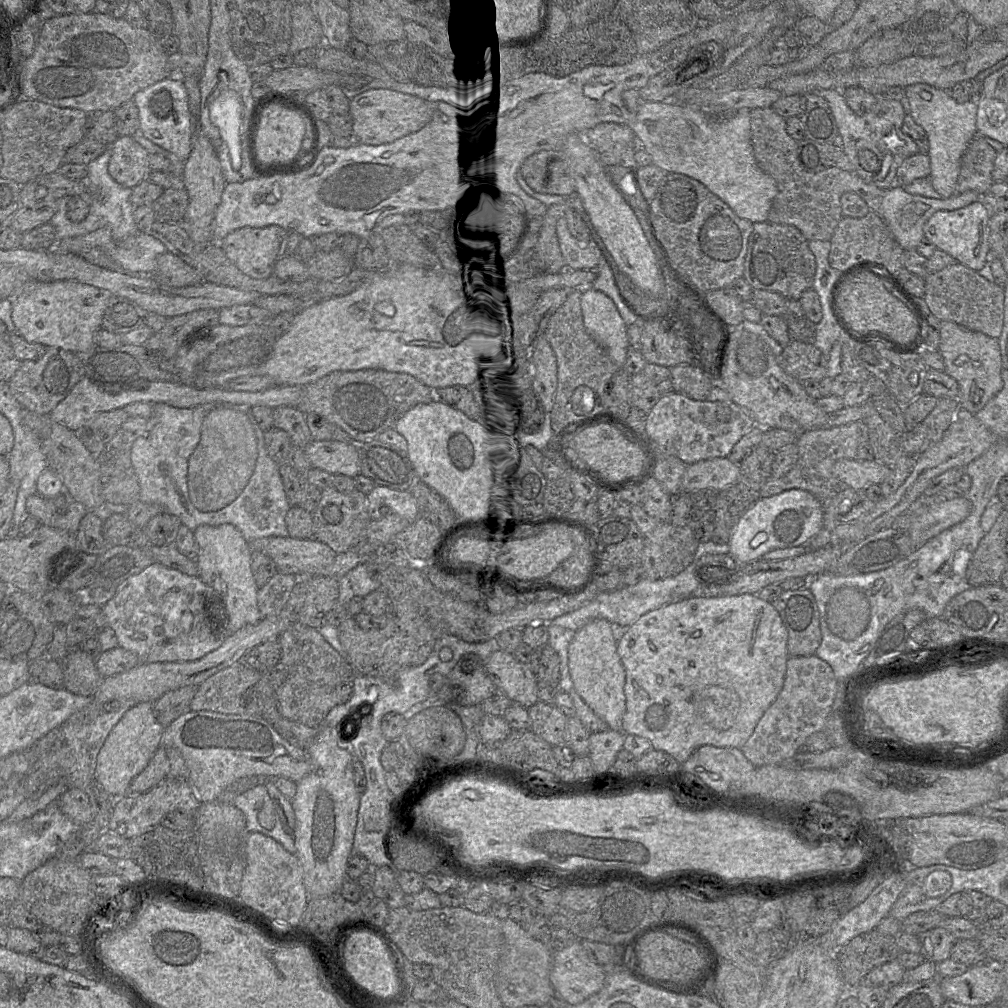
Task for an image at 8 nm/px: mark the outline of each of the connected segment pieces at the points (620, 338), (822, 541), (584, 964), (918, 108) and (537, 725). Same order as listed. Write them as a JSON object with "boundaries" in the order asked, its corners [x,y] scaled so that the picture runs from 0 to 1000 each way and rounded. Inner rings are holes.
{"boundaries":[[[[589,286],[576,288],[576,309],[582,329],[602,348],[608,359],[617,365],[624,339],[622,321],[609,299]]],[[[848,418],[829,424],[815,424],[802,427],[791,432],[792,456],[789,462],[779,471],[761,477],[759,485],[755,485],[756,493],[764,493],[784,485],[796,485],[805,489],[814,500],[816,508],[813,527],[797,541],[802,546],[816,544],[824,539],[825,529],[830,521],[831,503],[835,496],[846,494],[850,487],[831,475],[826,469],[826,461],[833,455],[849,455],[854,440],[862,440],[861,425],[856,418]]],[[[576,933],[549,942],[546,974],[551,985],[564,997],[575,996],[593,985],[600,968],[601,961],[585,953]]],[[[918,82],[899,86],[903,102],[903,114],[919,131],[922,141],[920,154],[923,158],[922,177],[926,187],[938,197],[948,192],[948,183],[953,168],[953,158],[963,138],[969,132],[969,103],[964,100],[951,102],[933,87]]],[[[534,695],[524,702],[527,725],[548,740],[560,737],[563,711],[549,698]]]]}

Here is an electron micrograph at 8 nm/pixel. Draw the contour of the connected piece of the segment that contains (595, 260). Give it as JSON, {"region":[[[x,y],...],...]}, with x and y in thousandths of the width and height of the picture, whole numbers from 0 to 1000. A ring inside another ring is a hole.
{"region":[[[561,215],[552,221],[552,233],[563,266],[568,268],[591,268],[598,254],[589,238],[575,239],[564,229]]]}

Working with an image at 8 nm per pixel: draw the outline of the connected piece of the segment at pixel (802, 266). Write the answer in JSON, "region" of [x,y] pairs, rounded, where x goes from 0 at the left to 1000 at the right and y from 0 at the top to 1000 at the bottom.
{"region":[[[762,219],[747,221],[736,273],[747,288],[770,290],[781,298],[793,298],[798,289],[806,286],[809,268],[809,255],[794,228]]]}

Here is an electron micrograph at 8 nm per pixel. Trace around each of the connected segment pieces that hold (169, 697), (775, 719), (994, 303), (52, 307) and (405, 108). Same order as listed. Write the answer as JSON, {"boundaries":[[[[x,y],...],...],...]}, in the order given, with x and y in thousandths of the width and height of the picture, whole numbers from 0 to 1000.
{"boundaries":[[[[183,681],[167,686],[152,697],[152,704],[156,715],[166,721],[179,709],[188,705],[188,698],[196,681]]],[[[809,649],[783,652],[774,688],[735,742],[740,752],[749,761],[754,761],[774,758],[796,744],[800,733],[805,728],[816,725],[829,690],[830,678],[824,661]]],[[[948,260],[924,270],[918,277],[917,299],[933,318],[947,319],[957,325],[990,336],[996,315],[996,286],[974,275],[969,269]]],[[[29,277],[11,296],[12,316],[16,327],[28,339],[81,351],[93,342],[93,331],[101,324],[108,294],[104,288],[73,278],[43,280]]],[[[367,88],[348,94],[347,112],[352,134],[358,143],[378,144],[389,142],[422,126],[438,101],[426,101],[411,94],[389,88]]]]}

